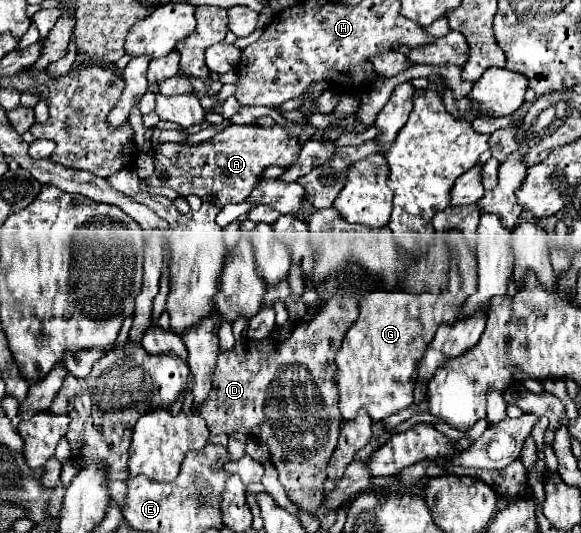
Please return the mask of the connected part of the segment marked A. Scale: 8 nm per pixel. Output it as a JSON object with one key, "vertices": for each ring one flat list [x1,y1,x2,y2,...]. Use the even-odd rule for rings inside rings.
{"vertices":[[278,123,272,127,228,125,202,145,160,145,154,153,156,171,146,179,146,183,152,187,170,187,180,195,198,195,202,201,214,201,214,205,240,203,250,195,250,189,258,183,258,177,266,167,290,167,298,159,300,151,302,143,298,135,292,135]]}

